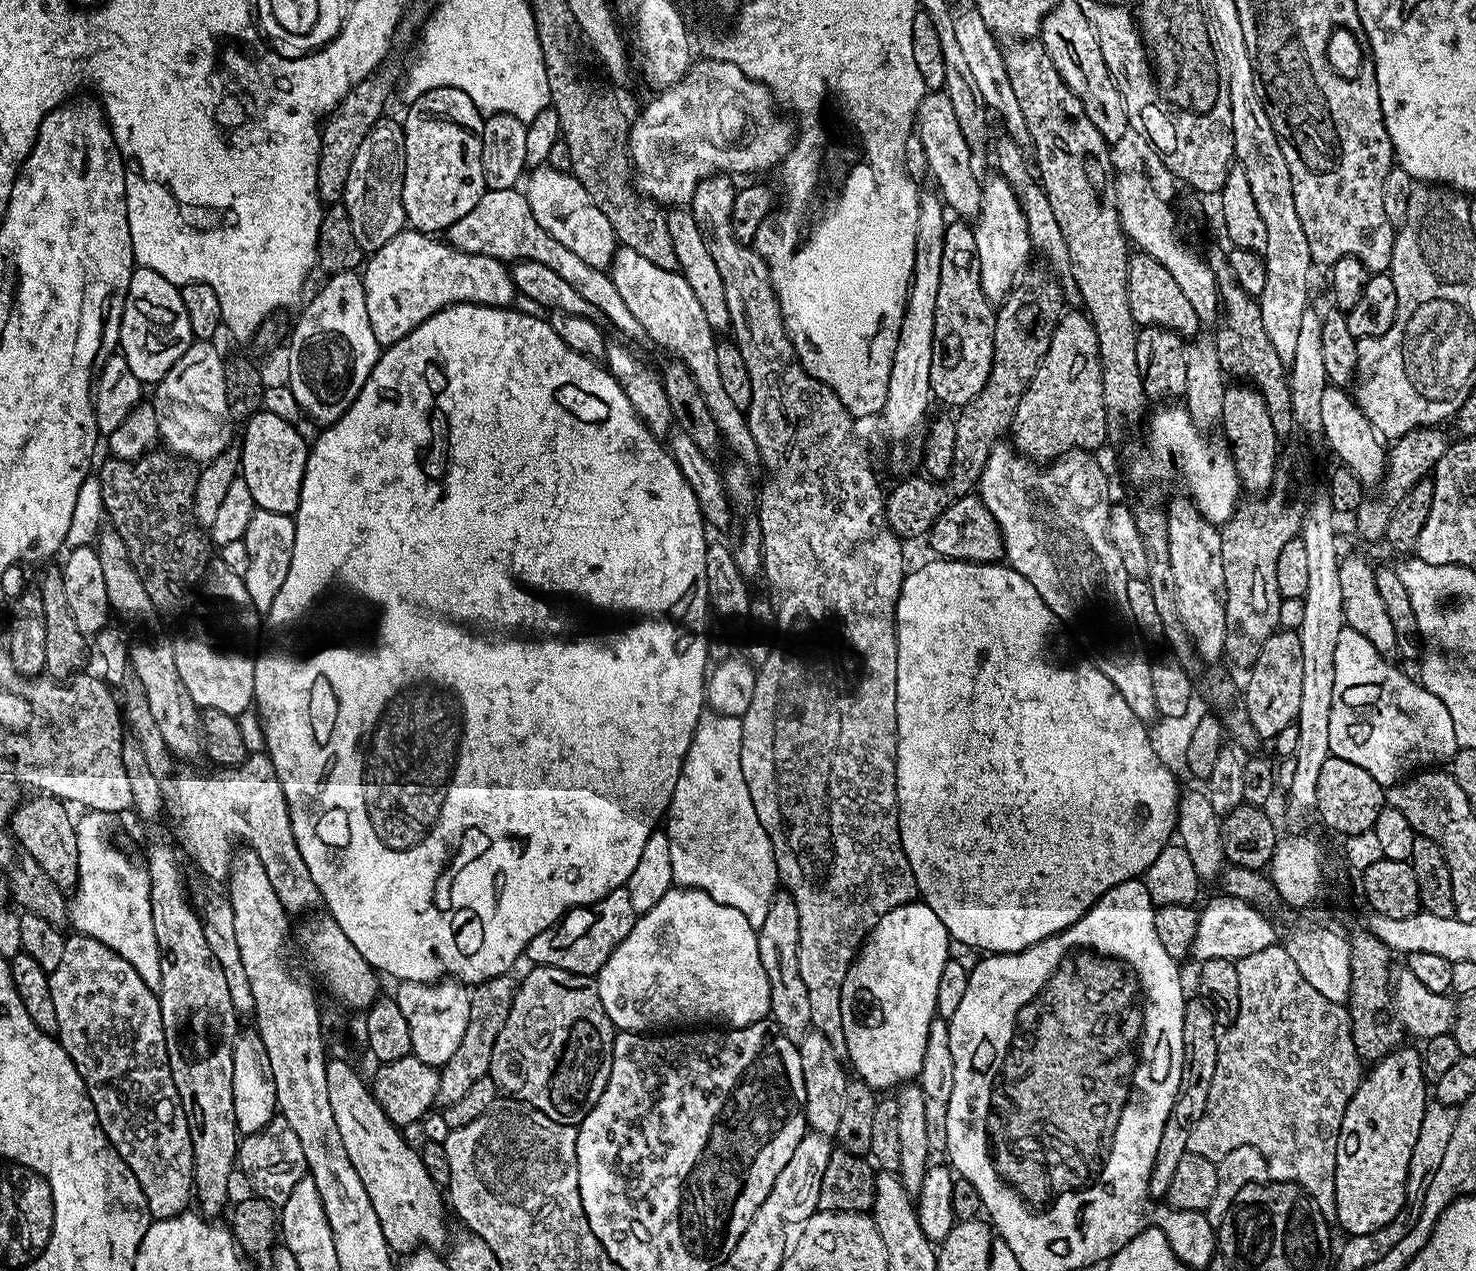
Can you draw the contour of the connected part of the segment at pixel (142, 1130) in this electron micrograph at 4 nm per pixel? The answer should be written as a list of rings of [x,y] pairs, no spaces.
[[[72,934],[64,941],[62,962],[48,973],[54,1010],[58,1013],[58,1039],[70,1054],[96,1107],[98,1122],[116,1153],[130,1166],[146,1198],[153,1221],[169,1220],[193,1203],[192,1143],[186,1114],[170,1074],[160,998],[139,977],[130,962],[94,937]]]

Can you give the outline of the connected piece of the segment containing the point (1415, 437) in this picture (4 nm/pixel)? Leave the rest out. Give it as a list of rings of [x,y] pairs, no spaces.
[[[1421,426],[1399,436],[1391,445],[1392,448],[1387,449],[1384,478],[1378,485],[1380,493],[1377,496],[1369,495],[1354,513],[1356,528],[1360,531],[1362,539],[1379,541],[1386,530],[1386,522],[1390,522],[1390,514],[1394,514],[1394,506],[1398,506],[1398,502],[1406,498],[1410,486],[1425,479],[1437,467],[1435,464],[1439,460],[1441,463],[1442,458],[1447,457],[1450,445],[1448,445],[1448,436],[1443,432],[1444,430],[1440,426]]]

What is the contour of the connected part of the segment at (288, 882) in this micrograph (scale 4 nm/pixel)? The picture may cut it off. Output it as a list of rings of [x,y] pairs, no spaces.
[[[260,751],[251,753],[237,767],[218,768],[214,774],[196,774],[188,772],[180,775],[170,800],[176,803],[176,816],[180,819],[180,828],[184,831],[184,844],[192,851],[196,864],[212,880],[227,881],[234,859],[232,843],[236,839],[245,840],[247,847],[258,854],[262,866],[266,866],[266,878],[270,878],[270,886],[274,886],[274,894],[282,902],[284,911],[289,914],[308,912],[315,904],[321,903],[318,886],[314,886],[314,878],[310,878],[310,870],[306,870],[306,862],[302,862],[302,853],[298,850],[298,842],[294,842],[294,826],[290,822],[290,810],[286,802],[286,794],[282,794],[282,784],[274,769],[273,760],[267,753]]]

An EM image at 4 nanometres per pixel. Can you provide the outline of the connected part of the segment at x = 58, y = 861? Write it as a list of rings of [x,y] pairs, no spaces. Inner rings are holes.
[[[47,794],[37,797],[15,807],[10,821],[11,833],[55,885],[65,892],[73,891],[79,878],[75,819],[71,818],[69,807],[63,801]]]

